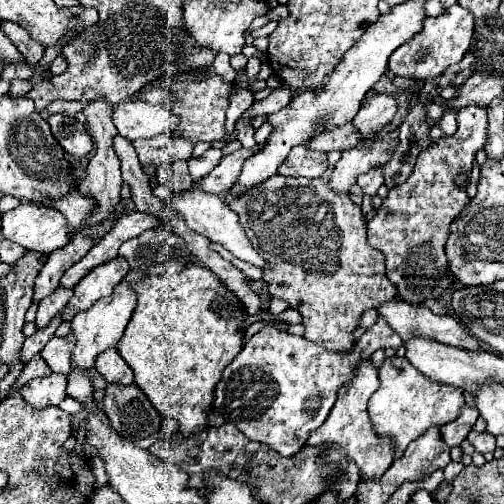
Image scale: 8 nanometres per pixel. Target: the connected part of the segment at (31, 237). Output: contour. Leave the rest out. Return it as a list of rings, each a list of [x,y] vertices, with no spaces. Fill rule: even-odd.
[[[20,203],[16,209],[2,215],[2,235],[28,251],[38,251],[50,255],[56,249],[66,247],[72,241],[72,229],[64,215],[52,207],[44,207],[38,203]]]

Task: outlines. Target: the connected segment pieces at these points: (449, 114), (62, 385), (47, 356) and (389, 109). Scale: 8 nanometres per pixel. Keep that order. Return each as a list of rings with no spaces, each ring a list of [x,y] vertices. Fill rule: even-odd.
[[[446,111],[438,127],[442,127],[442,131],[444,131],[446,135],[454,135],[454,133],[456,133],[456,129],[458,129],[458,123],[456,123],[456,113],[454,113],[454,111]]]
[[[48,375],[32,379],[20,389],[20,395],[34,409],[58,405],[66,399],[66,381],[68,375]]]
[[[70,333],[64,339],[54,337],[42,351],[40,357],[46,361],[52,373],[68,373],[70,371],[70,349],[74,349],[74,335]]]
[[[374,95],[360,105],[352,123],[362,133],[378,131],[396,115],[396,111],[398,111],[398,103],[392,95]]]

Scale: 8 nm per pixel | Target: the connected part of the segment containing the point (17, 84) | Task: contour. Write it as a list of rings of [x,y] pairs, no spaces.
[[[16,79],[16,81],[12,81],[8,95],[12,95],[12,97],[24,97],[32,87],[34,87],[34,85],[32,85],[30,81],[18,81],[18,79]]]

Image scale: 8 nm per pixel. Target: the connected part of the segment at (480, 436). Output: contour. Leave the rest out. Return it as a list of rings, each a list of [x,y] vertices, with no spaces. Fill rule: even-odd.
[[[470,431],[468,433],[468,441],[470,441],[470,445],[478,451],[478,453],[492,453],[494,449],[496,449],[496,437],[494,435],[490,435],[488,431],[484,431],[484,433],[478,433],[478,431]]]

